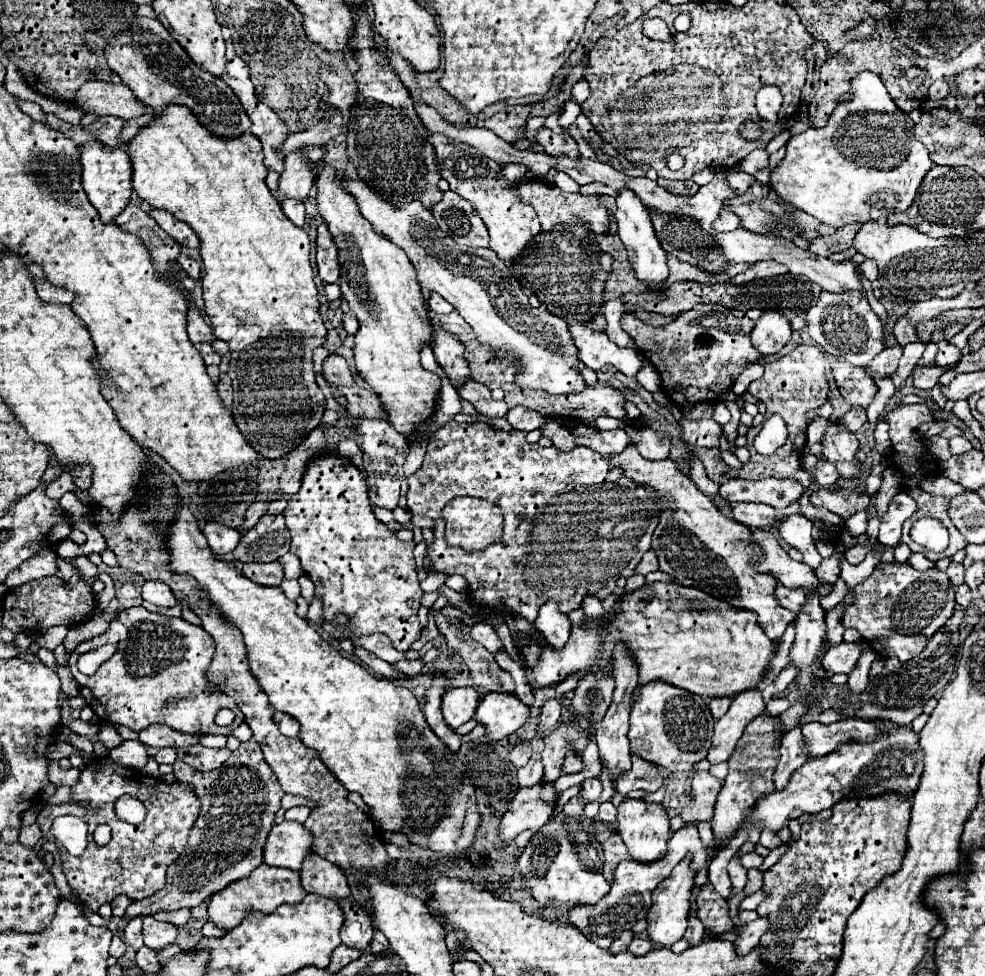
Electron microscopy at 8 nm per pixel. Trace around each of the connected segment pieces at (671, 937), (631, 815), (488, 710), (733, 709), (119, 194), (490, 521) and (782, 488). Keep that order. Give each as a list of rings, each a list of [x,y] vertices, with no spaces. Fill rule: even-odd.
[[[678,863],[678,867],[674,867],[670,879],[664,879],[658,885],[658,891],[654,891],[654,903],[646,915],[648,921],[648,939],[656,945],[656,947],[670,947],[674,945],[678,939],[682,939],[686,927],[688,927],[688,911],[690,911],[690,895],[692,895],[692,877],[696,875],[696,871],[690,871],[690,867],[686,867],[686,863]]]
[[[624,799],[618,805],[618,819],[616,831],[620,833],[622,841],[626,843],[632,859],[636,861],[654,861],[666,853],[666,841],[670,839],[670,817],[660,803],[646,803],[642,799]]]
[[[486,693],[484,699],[480,701],[474,717],[488,727],[488,737],[498,741],[498,739],[504,739],[504,737],[512,735],[516,729],[520,729],[526,723],[528,715],[530,715],[530,707],[524,705],[516,697],[516,693]]]
[[[750,689],[732,699],[732,705],[724,717],[720,717],[714,725],[714,737],[712,747],[708,751],[708,761],[712,765],[728,761],[738,739],[742,737],[746,723],[754,719],[754,715],[760,715],[764,711],[766,703],[762,699],[760,689]]]
[[[92,139],[80,147],[80,165],[82,165],[82,187],[90,203],[100,213],[104,223],[110,223],[130,201],[132,195],[132,161],[124,149],[106,147],[102,141]]]
[[[454,497],[442,509],[442,519],[446,521],[446,543],[466,551],[484,551],[492,543],[498,543],[504,535],[504,517],[500,507],[480,497]]]
[[[732,479],[720,487],[720,495],[734,503],[734,501],[760,501],[772,505],[776,509],[786,509],[800,499],[804,487],[792,479],[762,479],[762,481],[742,481]]]

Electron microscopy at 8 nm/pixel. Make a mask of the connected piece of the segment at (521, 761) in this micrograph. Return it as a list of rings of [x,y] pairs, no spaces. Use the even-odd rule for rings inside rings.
[[[520,741],[520,743],[510,751],[508,759],[510,759],[510,763],[512,763],[514,767],[524,767],[524,765],[528,763],[530,755],[532,755],[530,743],[528,743],[528,741]]]

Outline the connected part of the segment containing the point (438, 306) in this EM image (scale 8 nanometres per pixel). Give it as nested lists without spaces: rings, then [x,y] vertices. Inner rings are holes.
[[[430,293],[430,295],[426,295],[426,297],[428,297],[428,307],[430,307],[436,315],[444,315],[444,313],[454,311],[454,307],[452,307],[446,299],[442,299],[438,293]]]

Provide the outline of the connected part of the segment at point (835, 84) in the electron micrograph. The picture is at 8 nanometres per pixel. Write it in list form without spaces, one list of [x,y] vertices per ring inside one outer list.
[[[864,39],[864,41],[850,41],[848,45],[858,45],[858,47],[840,49],[834,57],[826,59],[824,65],[820,67],[820,87],[818,87],[814,99],[808,105],[808,119],[810,119],[812,127],[824,127],[826,125],[832,109],[836,107],[836,97],[846,93],[848,91],[848,81],[864,69],[878,73],[878,77],[886,85],[894,103],[900,109],[904,109],[906,113],[910,113],[914,109],[920,109],[926,103],[928,87],[926,87],[924,71],[920,67],[916,67],[910,59],[900,55],[890,43],[884,43],[880,39]]]

